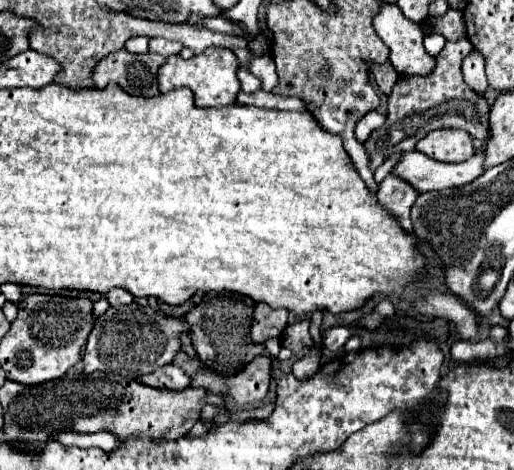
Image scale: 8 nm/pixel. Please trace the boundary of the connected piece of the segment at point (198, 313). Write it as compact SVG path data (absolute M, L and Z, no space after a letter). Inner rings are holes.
M224 292L216 296L206 296L198 306L194 306L186 314L186 320L190 324L192 346L204 366L210 366L210 370L220 376L234 376L246 366L246 362L254 360L256 356L268 356L264 344L258 346L250 342L250 322L254 306L254 300L248 296Z

